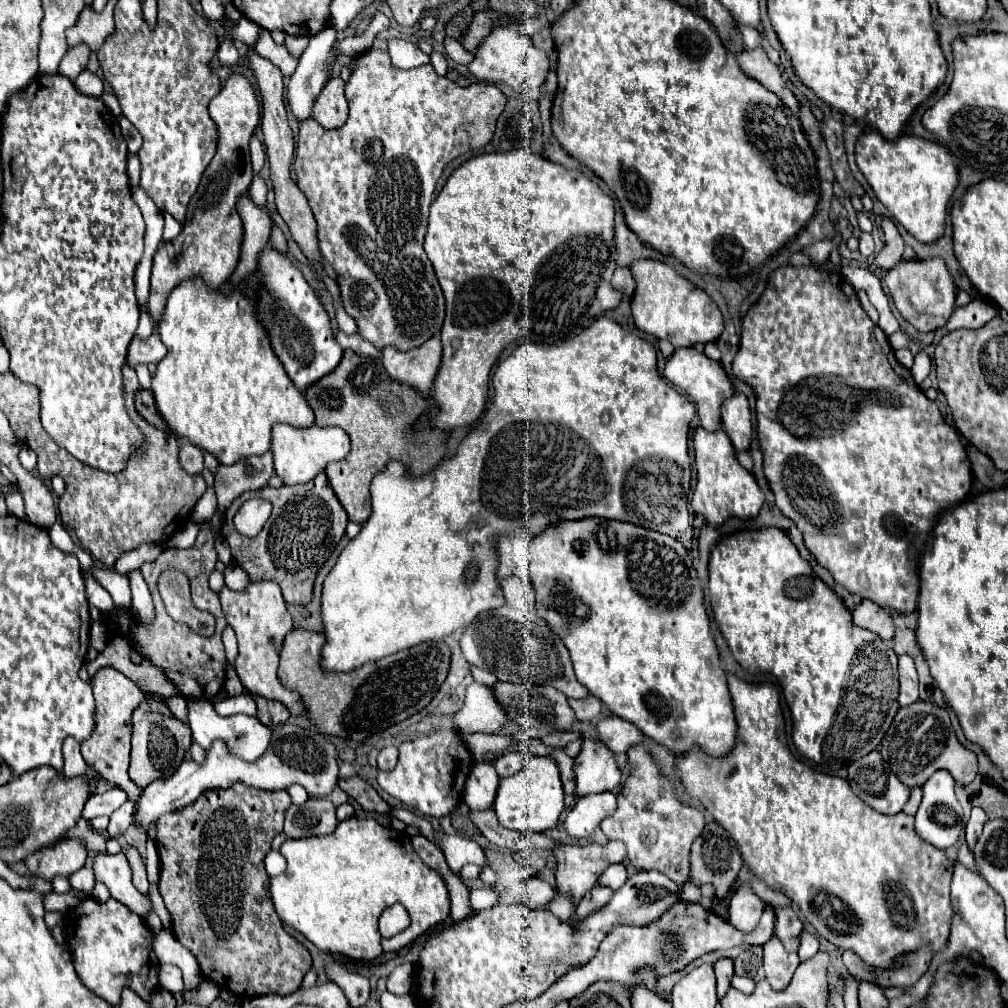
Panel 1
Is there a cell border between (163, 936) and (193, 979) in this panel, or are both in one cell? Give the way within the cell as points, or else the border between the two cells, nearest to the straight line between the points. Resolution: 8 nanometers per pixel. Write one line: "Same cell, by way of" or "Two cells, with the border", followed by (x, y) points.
Same cell, by way of (187, 972)

